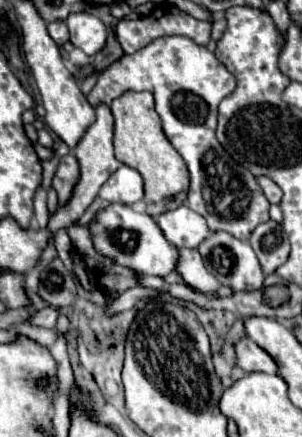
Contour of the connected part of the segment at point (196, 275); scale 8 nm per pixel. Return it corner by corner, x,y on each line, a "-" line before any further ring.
178,248
178,262
176,272
182,276
182,280
196,292
202,294
214,294
218,298
232,296
232,288
220,284
202,264
202,258
198,250
194,248

